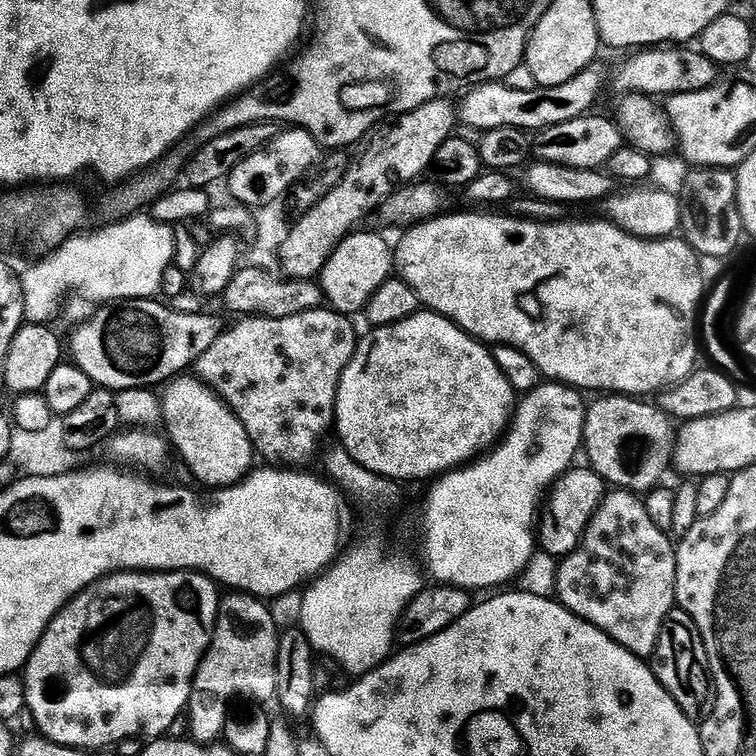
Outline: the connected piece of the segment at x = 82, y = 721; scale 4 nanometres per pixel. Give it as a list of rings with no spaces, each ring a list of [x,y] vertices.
[[[182,572],[179,574],[136,574],[124,578],[120,584],[121,592],[117,596],[108,596],[105,600],[96,600],[85,612],[77,614],[73,620],[67,620],[67,615],[61,614],[48,625],[48,631],[36,645],[36,651],[28,659],[26,671],[23,673],[24,685],[28,688],[27,711],[32,712],[40,732],[51,743],[66,748],[83,750],[83,748],[108,748],[111,744],[120,744],[131,736],[136,736],[143,730],[148,738],[160,738],[172,728],[172,723],[179,716],[185,715],[188,703],[192,700],[196,671],[200,663],[208,655],[212,647],[212,638],[216,631],[216,620],[220,617],[221,589],[211,576],[198,572]]]

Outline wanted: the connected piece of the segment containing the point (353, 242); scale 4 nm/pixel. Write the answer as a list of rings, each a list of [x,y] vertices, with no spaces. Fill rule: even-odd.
[[[362,230],[353,231],[337,245],[318,277],[325,301],[341,314],[363,313],[370,298],[374,298],[378,288],[386,283],[394,272],[393,245],[388,245],[376,232],[360,231]]]

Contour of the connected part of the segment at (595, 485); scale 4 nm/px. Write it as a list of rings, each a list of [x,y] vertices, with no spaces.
[[[591,466],[580,467],[569,468],[556,479],[538,517],[539,547],[557,558],[569,556],[579,546],[606,495],[606,482],[603,478]]]

